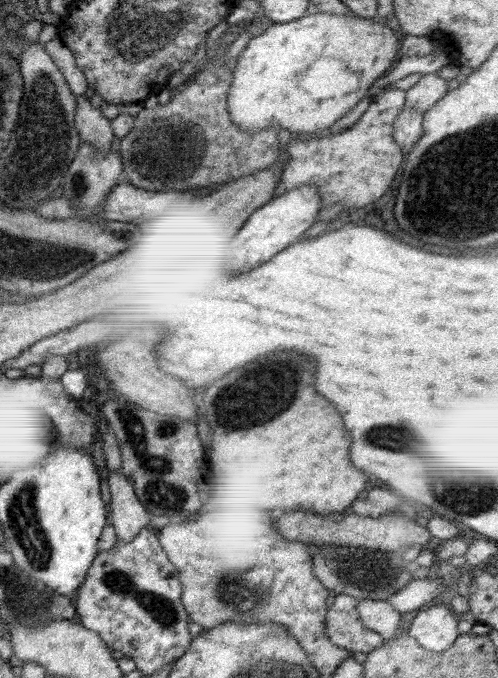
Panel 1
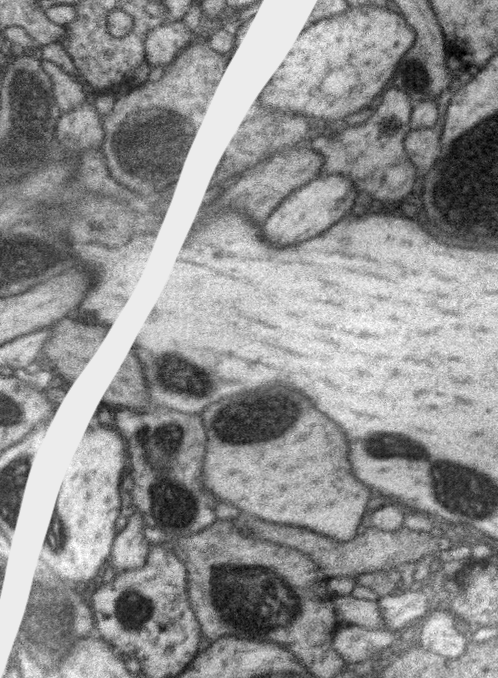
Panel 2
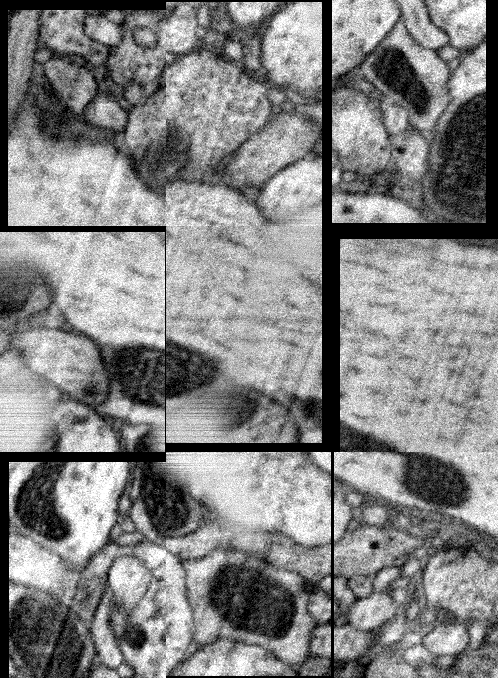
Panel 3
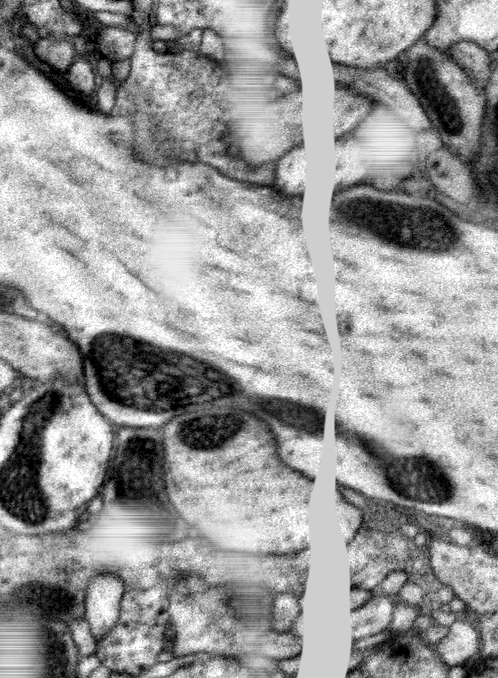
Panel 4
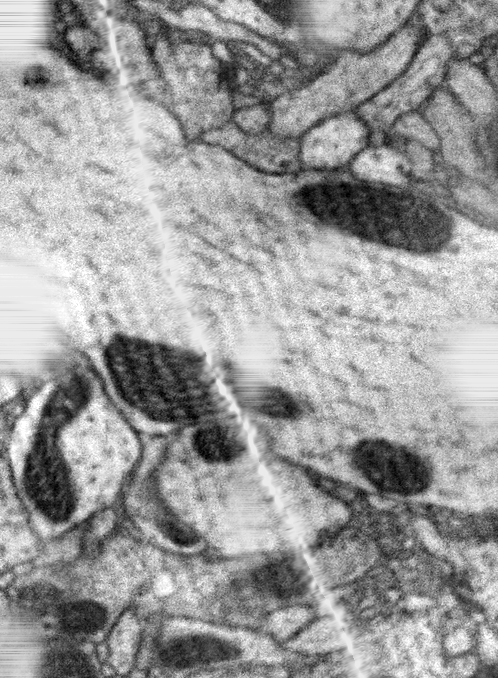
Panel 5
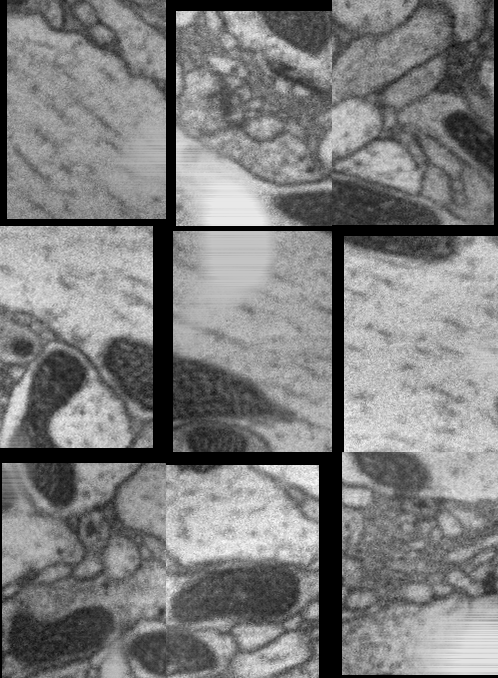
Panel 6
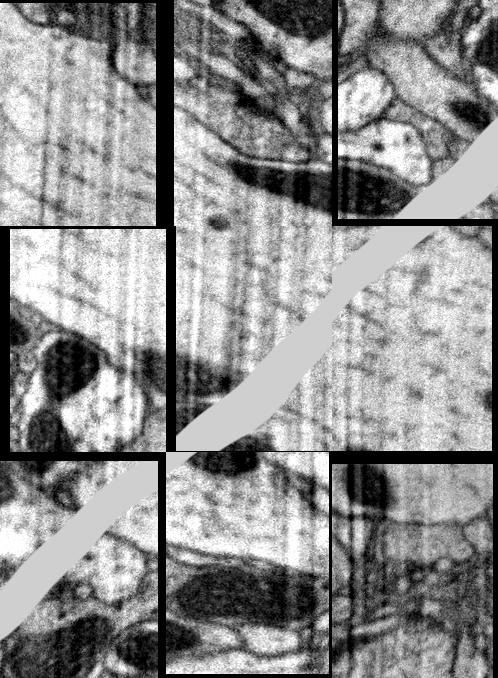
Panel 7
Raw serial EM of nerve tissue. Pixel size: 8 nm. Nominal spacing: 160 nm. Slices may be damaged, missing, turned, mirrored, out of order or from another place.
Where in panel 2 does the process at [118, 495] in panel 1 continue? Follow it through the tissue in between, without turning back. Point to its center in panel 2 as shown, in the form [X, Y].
[129, 551]

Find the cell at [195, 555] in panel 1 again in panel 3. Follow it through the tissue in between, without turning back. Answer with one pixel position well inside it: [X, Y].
[235, 596]

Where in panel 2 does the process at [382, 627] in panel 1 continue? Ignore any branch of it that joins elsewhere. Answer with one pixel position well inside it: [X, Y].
[367, 614]

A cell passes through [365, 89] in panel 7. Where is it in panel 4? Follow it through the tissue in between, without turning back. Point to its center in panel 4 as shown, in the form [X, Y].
[346, 162]

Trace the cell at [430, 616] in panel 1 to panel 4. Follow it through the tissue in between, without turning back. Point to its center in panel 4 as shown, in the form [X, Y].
[457, 648]

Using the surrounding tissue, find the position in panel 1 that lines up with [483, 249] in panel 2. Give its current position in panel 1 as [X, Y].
[469, 243]

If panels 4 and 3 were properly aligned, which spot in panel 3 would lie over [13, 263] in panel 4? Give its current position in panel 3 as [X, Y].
[15, 269]

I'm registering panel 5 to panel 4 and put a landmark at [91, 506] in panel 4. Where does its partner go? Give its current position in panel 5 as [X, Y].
[110, 512]

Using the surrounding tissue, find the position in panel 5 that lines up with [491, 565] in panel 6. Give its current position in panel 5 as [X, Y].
[479, 563]

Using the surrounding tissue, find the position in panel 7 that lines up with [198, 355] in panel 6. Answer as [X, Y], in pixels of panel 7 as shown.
[190, 337]

